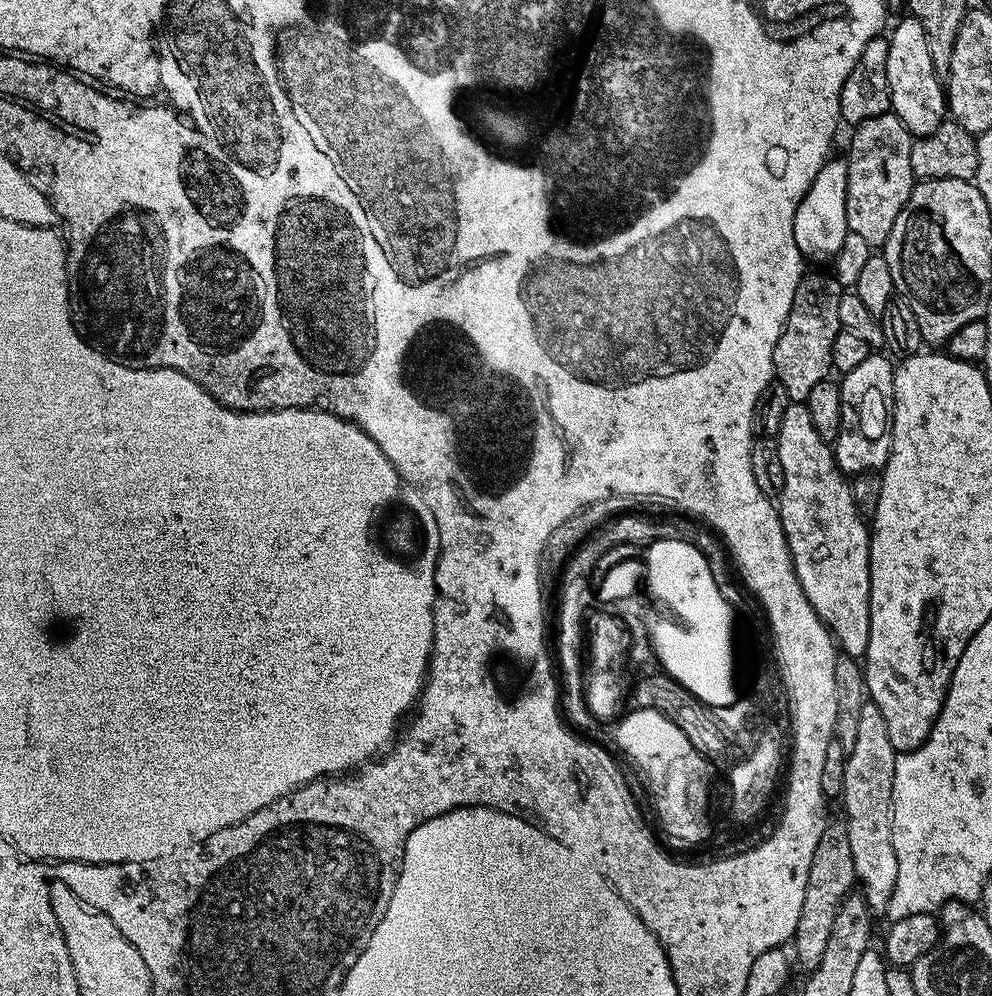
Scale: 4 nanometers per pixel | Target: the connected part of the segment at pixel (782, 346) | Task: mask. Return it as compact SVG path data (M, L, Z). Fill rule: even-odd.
M805 271L798 282L798 290L794 290L794 302L790 306L790 314L784 323L782 334L774 346L772 358L772 371L774 373L775 383L786 386L786 394L789 401L804 402L807 401L810 390L818 386L818 382L829 379L833 371L832 366L832 347L834 338L842 331L838 322L838 302L842 295L842 289L837 282L835 275L824 272Z

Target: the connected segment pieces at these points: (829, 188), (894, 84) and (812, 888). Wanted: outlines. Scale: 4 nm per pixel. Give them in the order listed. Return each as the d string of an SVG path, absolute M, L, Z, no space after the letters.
M829 159L818 170L810 190L802 198L798 210L794 214L794 242L798 242L798 250L805 261L831 261L842 250L842 242L846 242L848 223L846 222L846 182L848 166L843 159Z
M905 15L905 20L900 20L893 26L888 36L888 53L886 54L886 78L890 82L891 111L906 126L913 137L929 136L938 130L940 124L946 120L946 88L941 77L934 70L934 62L930 62L930 46L926 42L926 30L922 30L922 22L912 15Z
M825 823L822 838L818 838L818 846L814 846L814 858L810 858L810 874L806 874L802 914L798 914L798 926L794 937L794 960L799 967L801 964L805 968L805 973L812 973L818 962L822 962L822 954L826 954L826 945L830 942L830 933L834 931L834 918L838 918L838 910L842 910L844 897L853 895L856 883L854 853L850 851L847 824Z

